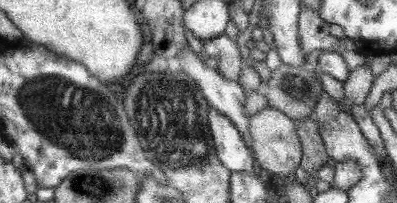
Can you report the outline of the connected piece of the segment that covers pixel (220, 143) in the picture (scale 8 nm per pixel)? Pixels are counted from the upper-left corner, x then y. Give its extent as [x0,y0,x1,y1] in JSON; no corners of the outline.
[207,107,258,176]

